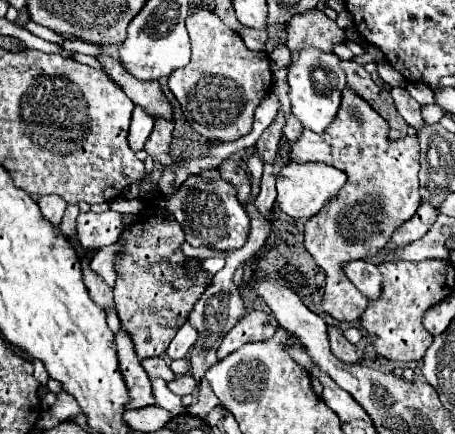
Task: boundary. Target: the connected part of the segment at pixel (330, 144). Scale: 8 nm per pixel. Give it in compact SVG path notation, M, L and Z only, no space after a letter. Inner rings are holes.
M350 86L342 90L338 116L326 132L316 134L304 130L302 138L290 144L292 162L324 162L340 168L348 176L338 196L334 196L334 200L330 200L330 204L314 214L304 226L304 246L316 264L326 272L322 310L338 322L358 322L368 306L366 296L354 288L354 284L342 274L340 266L348 260L380 254L394 230L410 220L420 206L418 152L420 148L416 136L390 140L386 120Z

